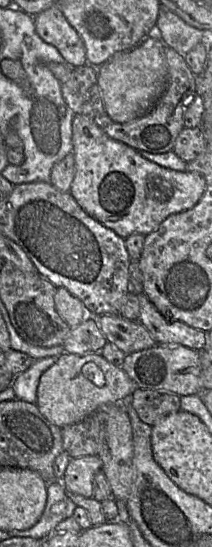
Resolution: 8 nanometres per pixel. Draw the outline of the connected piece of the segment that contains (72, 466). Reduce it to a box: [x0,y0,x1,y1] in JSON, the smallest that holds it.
[60,456,102,497]

